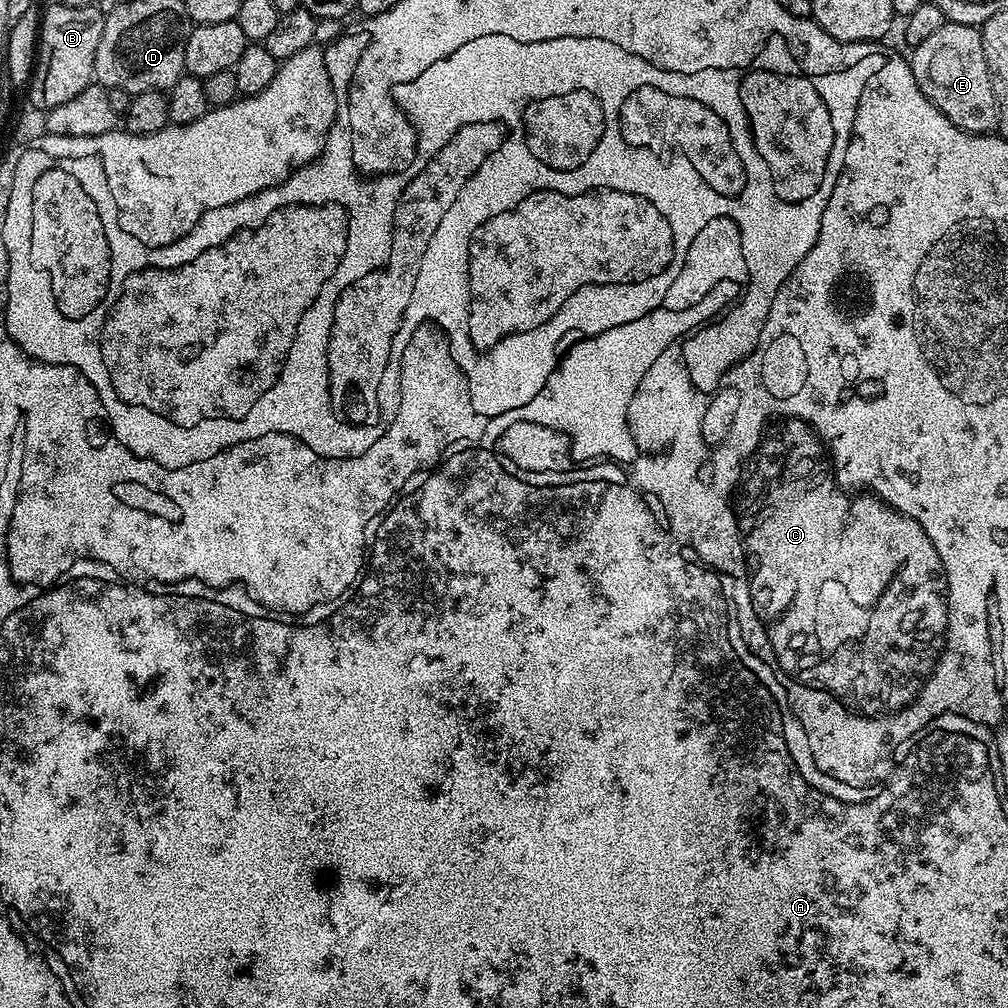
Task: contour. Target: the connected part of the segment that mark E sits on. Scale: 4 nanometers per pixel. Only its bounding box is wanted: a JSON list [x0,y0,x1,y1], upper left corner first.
[910,22,997,134]

